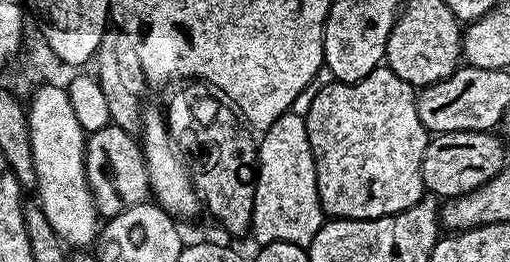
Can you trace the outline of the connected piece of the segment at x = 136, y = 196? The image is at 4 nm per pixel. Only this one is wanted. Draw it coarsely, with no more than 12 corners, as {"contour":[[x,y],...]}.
{"contour":[[114,125],[87,135],[100,216],[148,202],[140,140]]}

